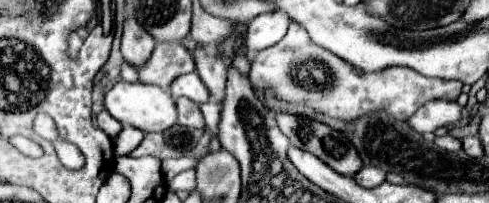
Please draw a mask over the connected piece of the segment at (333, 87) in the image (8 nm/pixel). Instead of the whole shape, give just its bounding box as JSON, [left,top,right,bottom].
[250,21,462,121]

